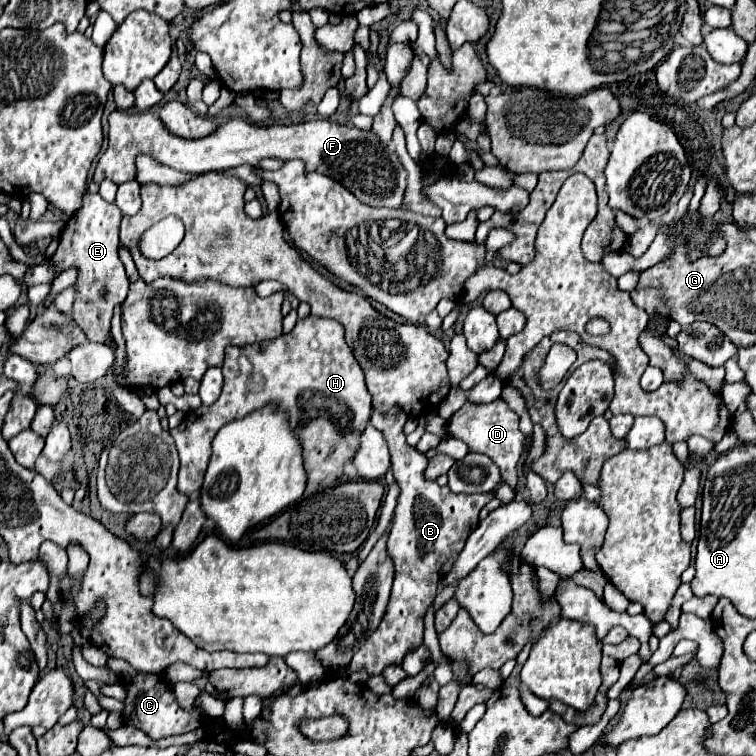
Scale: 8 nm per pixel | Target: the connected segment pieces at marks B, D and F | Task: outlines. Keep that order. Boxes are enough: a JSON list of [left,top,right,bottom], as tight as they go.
[[326,412,494,680],[448,398,526,489],[94,110,406,208]]

